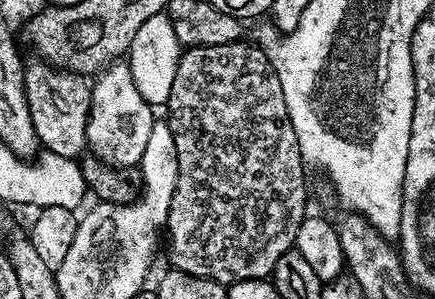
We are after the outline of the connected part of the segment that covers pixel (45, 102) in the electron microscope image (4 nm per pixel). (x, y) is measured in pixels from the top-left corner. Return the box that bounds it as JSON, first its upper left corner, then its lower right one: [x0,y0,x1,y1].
[23,59,91,158]

